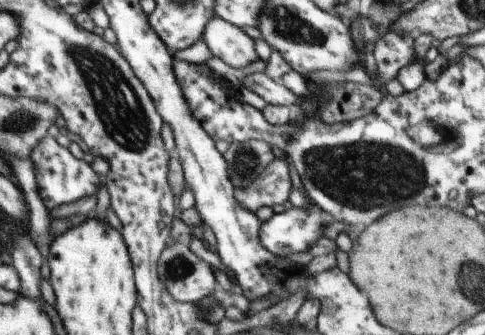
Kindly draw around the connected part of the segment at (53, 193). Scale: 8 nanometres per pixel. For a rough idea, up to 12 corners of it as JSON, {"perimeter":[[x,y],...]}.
{"perimeter":[[51,136],[30,158],[48,212],[96,195],[102,176]]}

